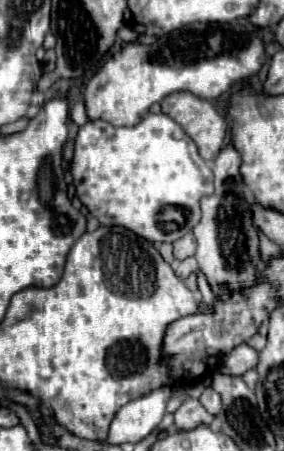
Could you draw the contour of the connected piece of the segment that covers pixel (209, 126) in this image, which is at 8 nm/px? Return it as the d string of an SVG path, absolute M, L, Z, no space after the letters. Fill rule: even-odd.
M180 91L162 99L160 105L162 113L172 117L196 143L204 161L216 159L226 137L226 121L210 101Z

